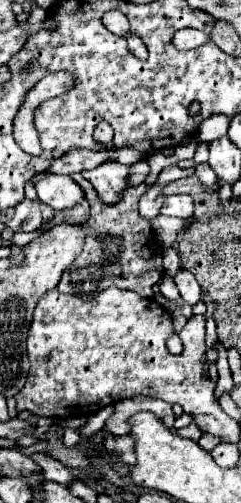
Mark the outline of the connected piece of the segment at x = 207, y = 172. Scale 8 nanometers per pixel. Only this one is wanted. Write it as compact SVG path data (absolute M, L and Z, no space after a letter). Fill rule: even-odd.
M204 162L204 164L197 164L194 174L199 177L201 184L207 188L215 188L219 185L216 174L207 162Z

